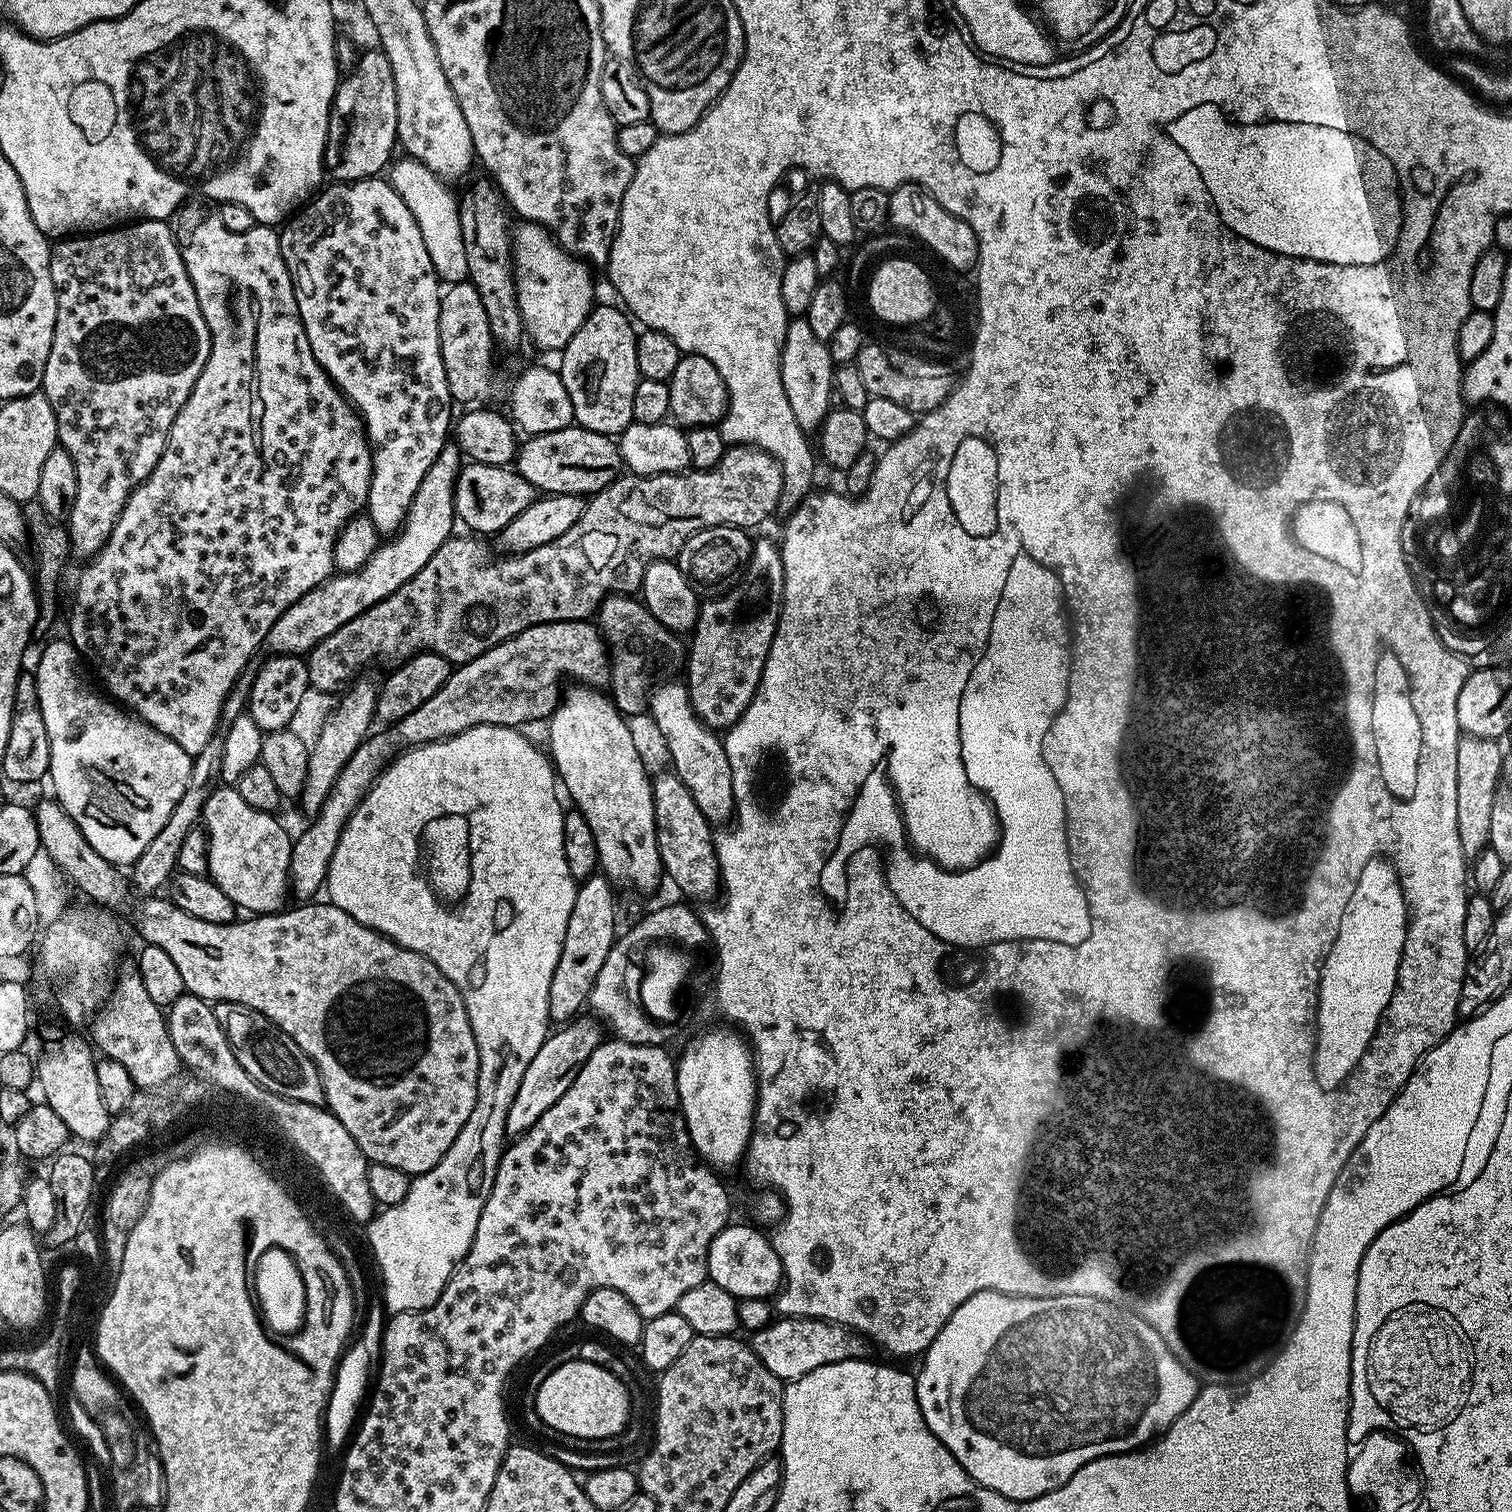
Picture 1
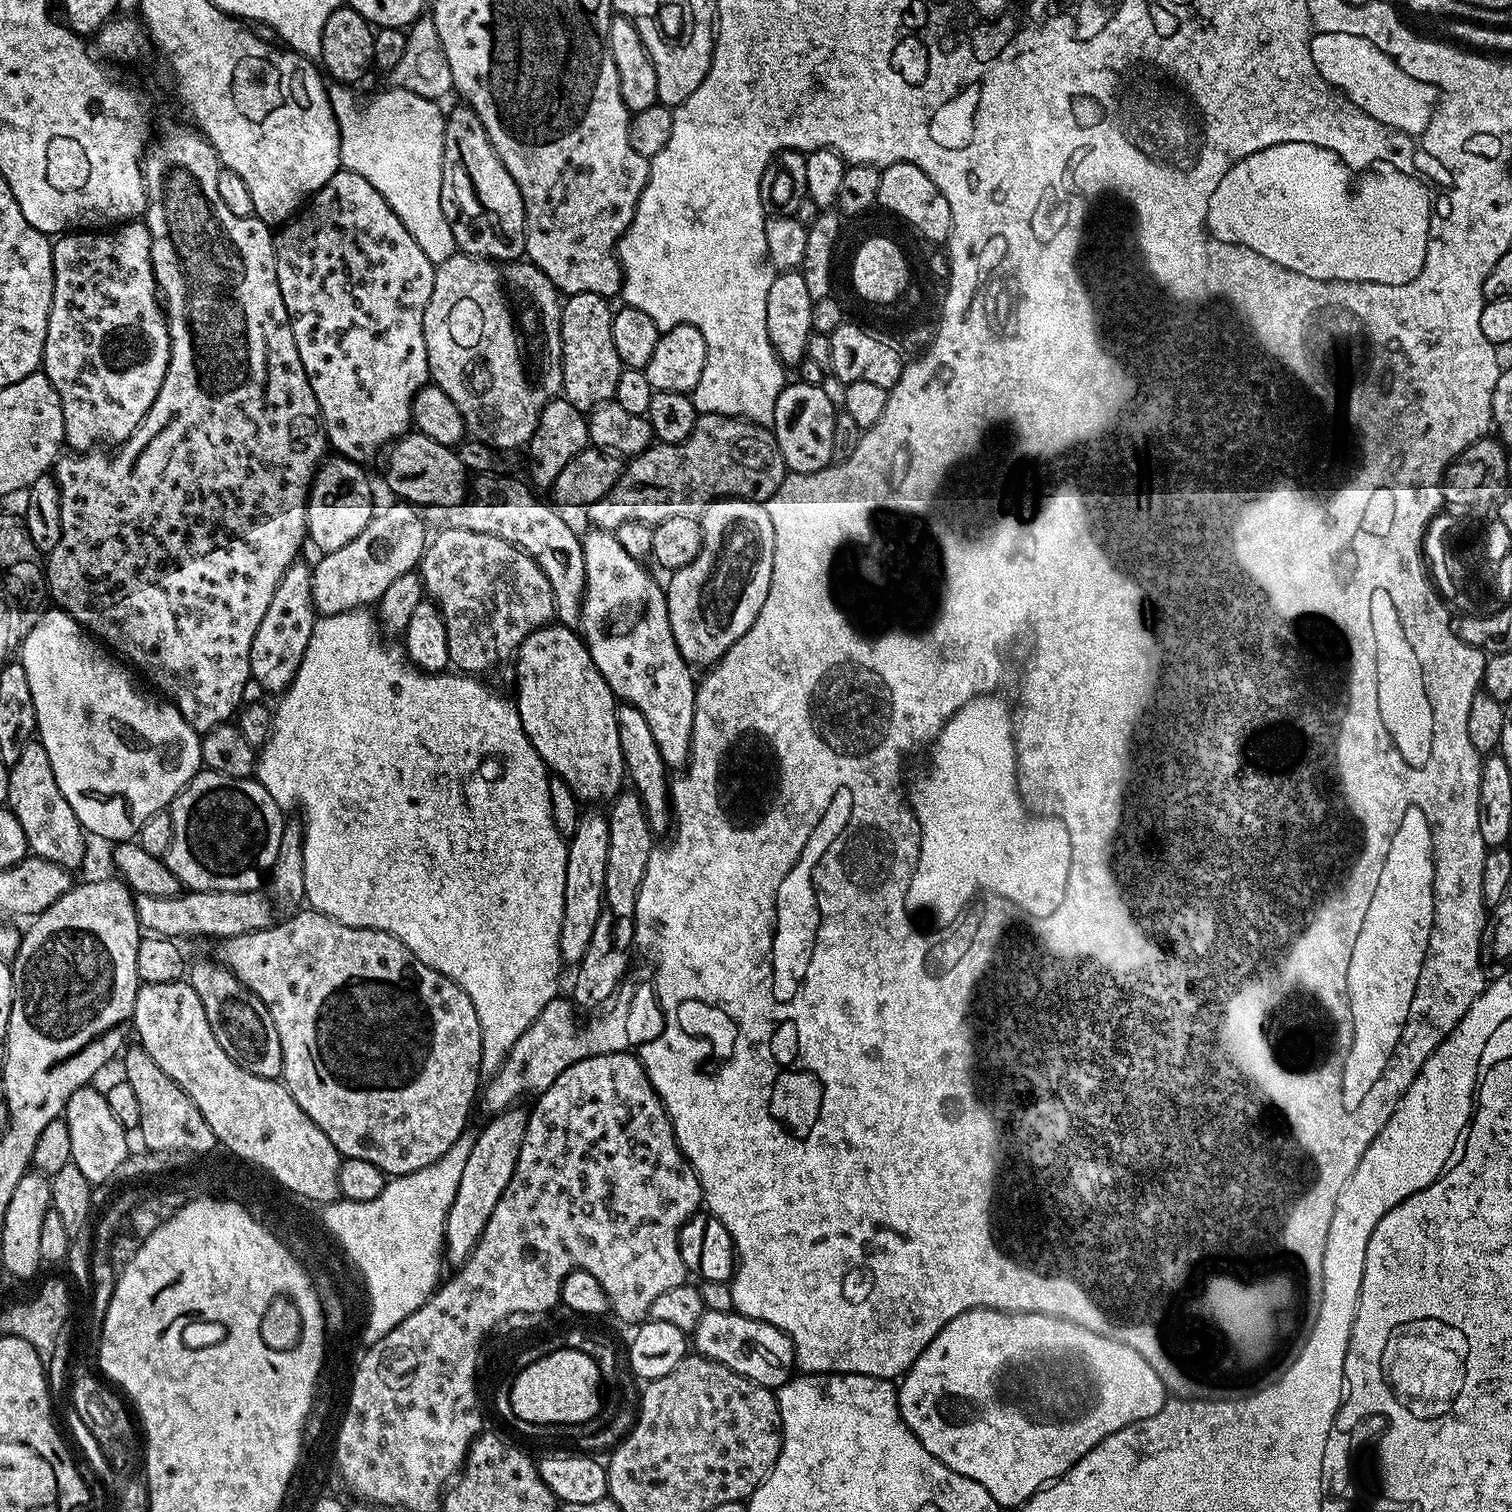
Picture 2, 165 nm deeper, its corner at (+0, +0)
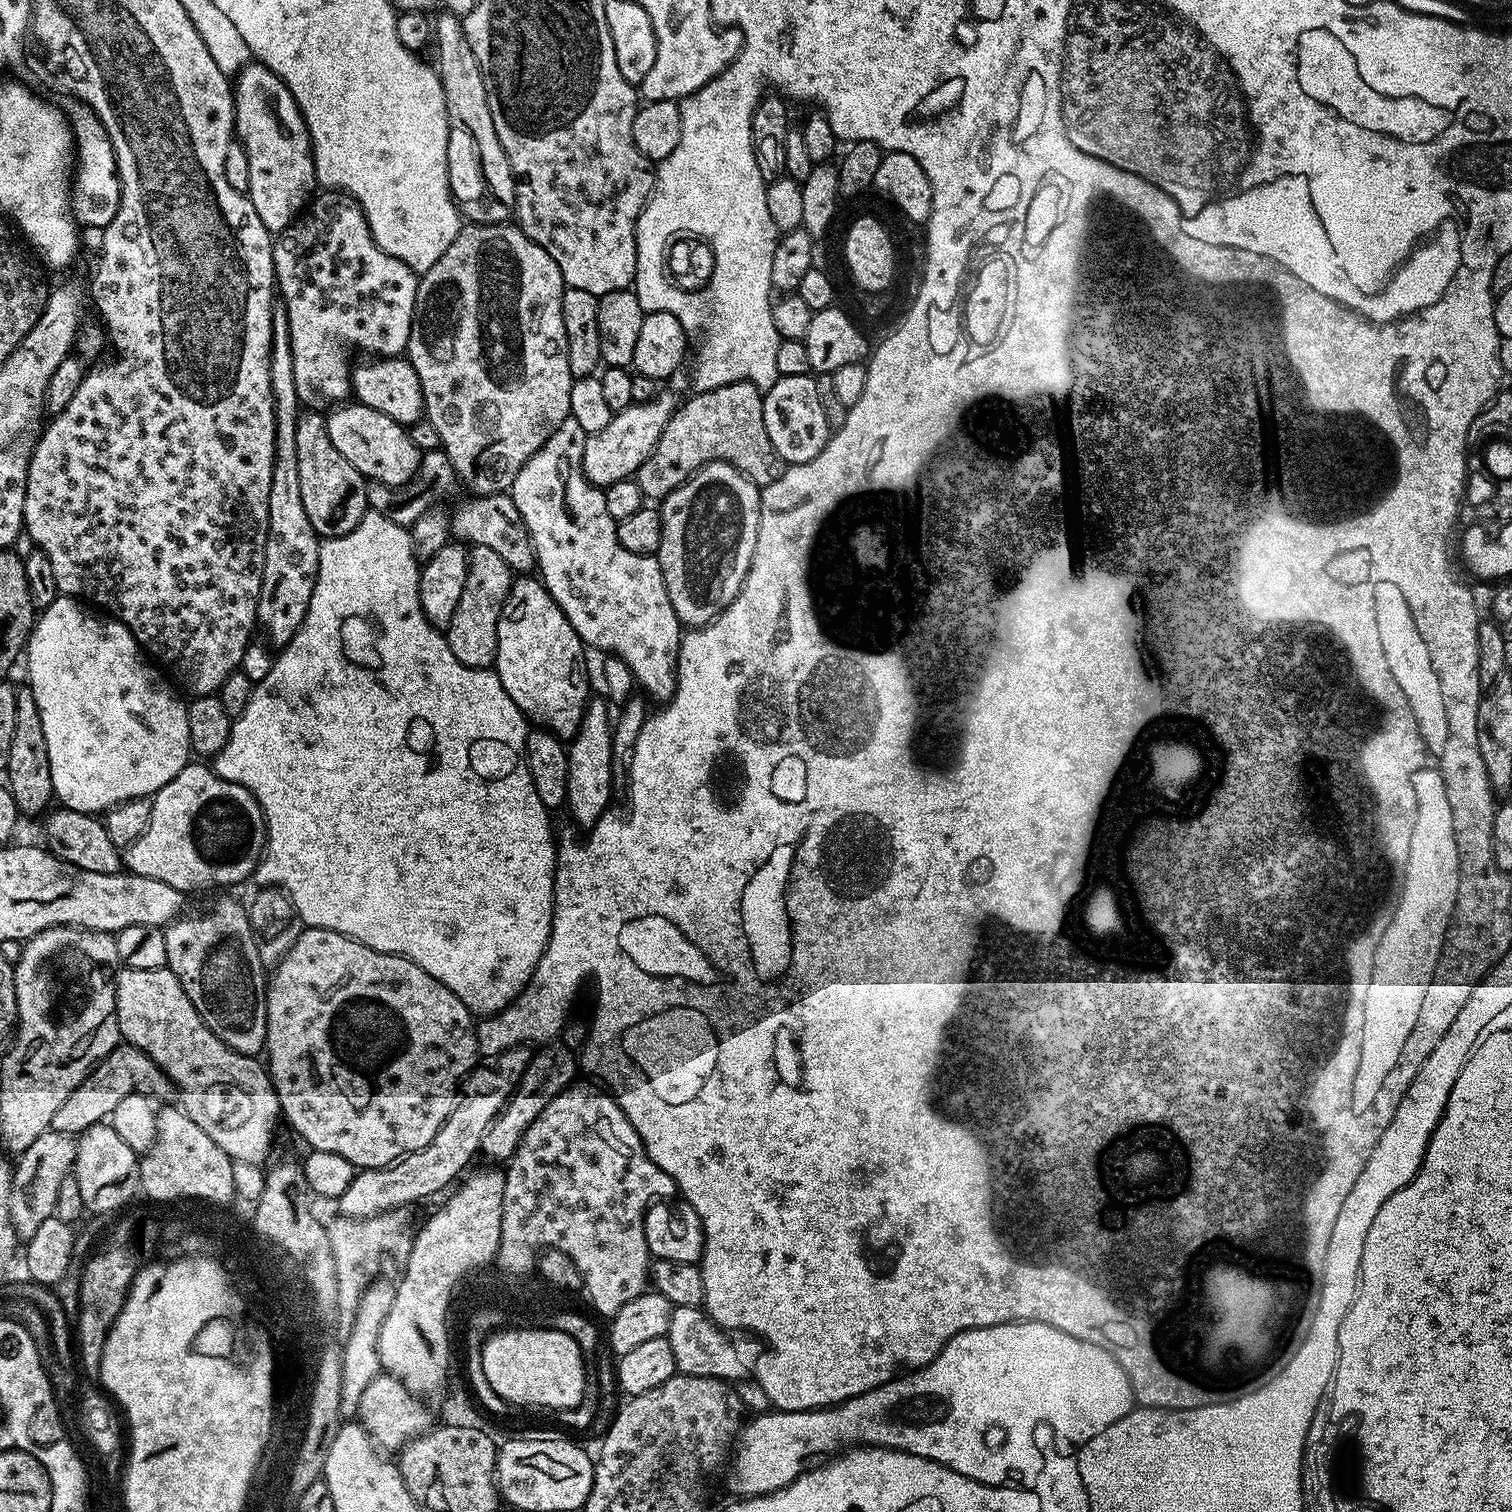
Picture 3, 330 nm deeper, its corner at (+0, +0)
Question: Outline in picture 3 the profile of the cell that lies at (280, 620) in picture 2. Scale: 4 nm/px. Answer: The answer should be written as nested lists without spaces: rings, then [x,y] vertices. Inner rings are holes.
[[[283,303],[272,305],[272,349],[270,350],[270,390],[274,402],[274,474],[270,474],[270,506],[268,507],[268,537],[264,551],[264,573],[262,574],[262,590],[256,607],[256,622],[259,631],[268,635],[267,643],[279,650],[298,634],[302,622],[308,613],[310,598],[314,594],[316,575],[318,574],[318,554],[322,543],[316,535],[314,526],[310,526],[310,518],[306,518],[306,506],[302,506],[302,485],[298,479],[298,418],[302,405],[298,398],[298,390],[294,390],[294,360],[290,350],[290,328]]]

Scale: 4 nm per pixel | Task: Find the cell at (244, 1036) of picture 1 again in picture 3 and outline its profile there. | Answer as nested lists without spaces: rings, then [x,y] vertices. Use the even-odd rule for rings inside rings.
[[[224,896],[201,916],[181,915],[164,928],[166,967],[182,982],[194,1010],[228,1048],[259,1057],[266,1048],[266,967],[255,945],[248,909]],[[265,973],[265,976],[264,976]]]

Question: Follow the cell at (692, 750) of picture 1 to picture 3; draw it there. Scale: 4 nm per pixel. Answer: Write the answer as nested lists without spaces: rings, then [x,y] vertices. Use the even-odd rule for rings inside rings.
[[[571,418],[564,420],[562,426],[558,426],[554,430],[554,434],[548,436],[548,441],[522,466],[522,470],[518,470],[518,474],[514,478],[510,489],[510,495],[528,531],[529,540],[533,546],[535,567],[538,569],[539,579],[542,581],[544,589],[554,598],[554,602],[566,614],[570,626],[574,626],[574,630],[580,635],[581,640],[584,641],[589,649],[601,648],[601,653],[622,658],[622,662],[626,662],[626,666],[632,671],[635,683],[639,687],[641,684],[645,688],[643,691],[649,697],[652,695],[654,699],[660,700],[659,702],[667,702],[676,694],[676,655],[680,649],[682,625],[680,619],[674,614],[674,606],[670,606],[670,594],[666,594],[664,575],[655,556],[630,554],[630,550],[626,550],[622,546],[622,542],[618,542],[616,520],[612,519],[607,509],[605,493],[592,485],[584,473],[582,450],[584,449],[585,439],[586,434],[582,430],[582,426],[578,426],[576,420]]]

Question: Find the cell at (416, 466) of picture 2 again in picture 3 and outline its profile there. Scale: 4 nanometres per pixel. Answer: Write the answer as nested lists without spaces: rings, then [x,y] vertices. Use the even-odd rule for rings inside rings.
[[[345,402],[333,407],[326,416],[326,430],[330,434],[330,442],[334,450],[338,450],[338,454],[342,454],[342,458],[346,458],[350,466],[357,468],[369,481],[376,481],[392,488],[404,485],[418,471],[422,452],[441,449],[438,432],[427,419],[422,418],[418,423],[411,425],[408,430],[410,437],[408,437],[404,433],[407,432],[405,425],[394,422],[394,418],[359,402]]]

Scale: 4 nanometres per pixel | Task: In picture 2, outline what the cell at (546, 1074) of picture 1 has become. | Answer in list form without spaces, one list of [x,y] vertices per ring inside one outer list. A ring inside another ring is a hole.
[[[520,1106],[495,1113],[489,1120],[492,1121],[481,1132],[475,1133],[476,1141],[470,1150],[470,1158],[466,1158],[462,1179],[458,1181],[458,1194],[454,1194],[454,1202],[446,1218],[444,1255],[447,1263],[449,1265],[452,1263],[452,1266],[463,1264],[474,1250],[476,1243],[480,1241],[486,1222],[490,1222],[490,1214],[494,1214],[494,1206],[498,1206],[502,1198],[502,1190],[506,1190],[514,1174],[514,1166],[518,1166],[522,1138],[526,1138],[528,1112],[520,1109]]]

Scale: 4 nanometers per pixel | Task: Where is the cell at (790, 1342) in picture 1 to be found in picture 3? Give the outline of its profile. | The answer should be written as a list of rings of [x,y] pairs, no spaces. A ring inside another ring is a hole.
[[[673,1307],[666,1339],[670,1342],[670,1350],[674,1350],[677,1373],[686,1376],[712,1376],[725,1382],[739,1382],[751,1377],[761,1359],[760,1344],[755,1340],[757,1337],[752,1334],[736,1334],[731,1340],[727,1335],[731,1336],[705,1313],[703,1307]]]

